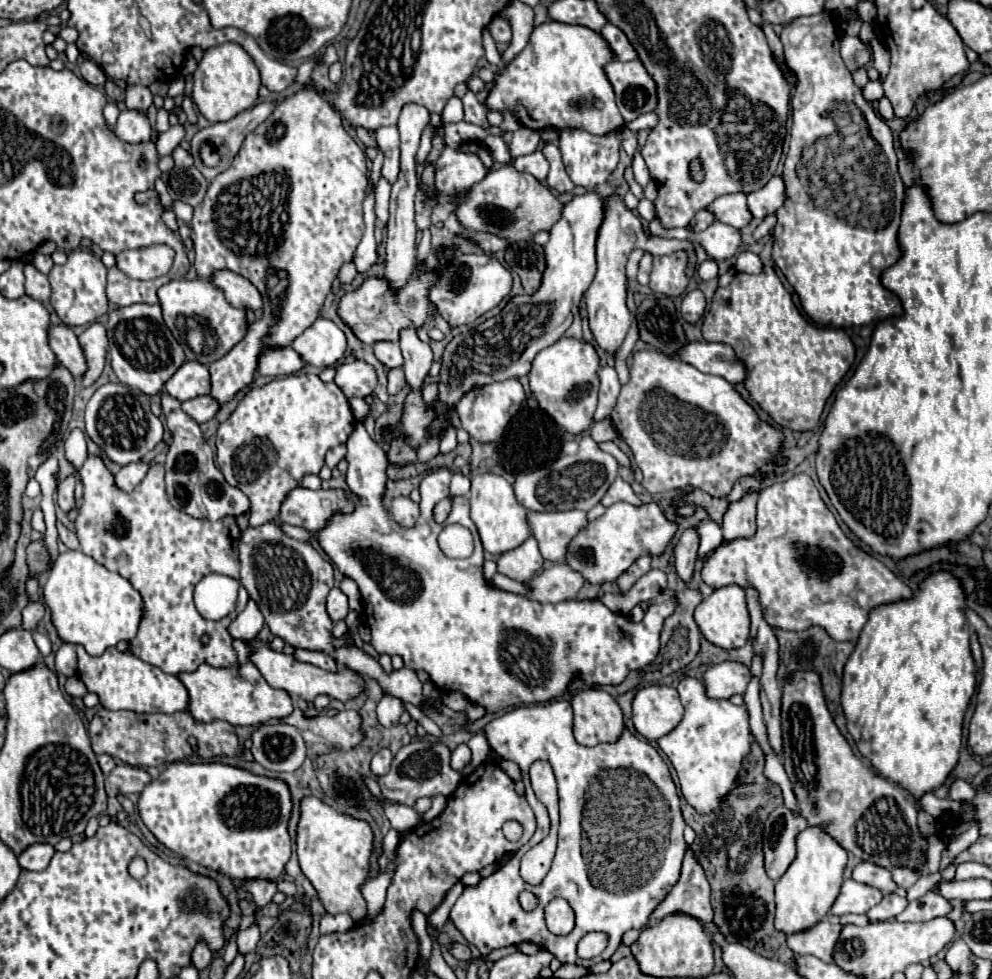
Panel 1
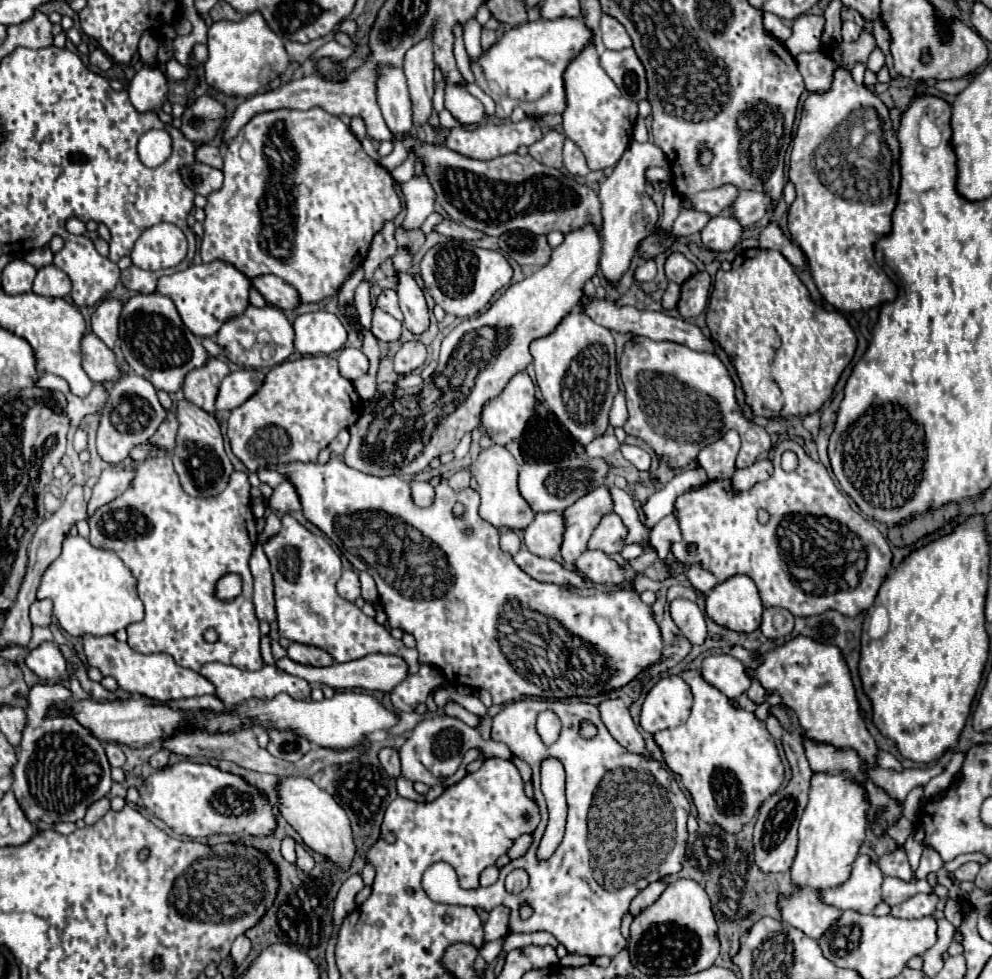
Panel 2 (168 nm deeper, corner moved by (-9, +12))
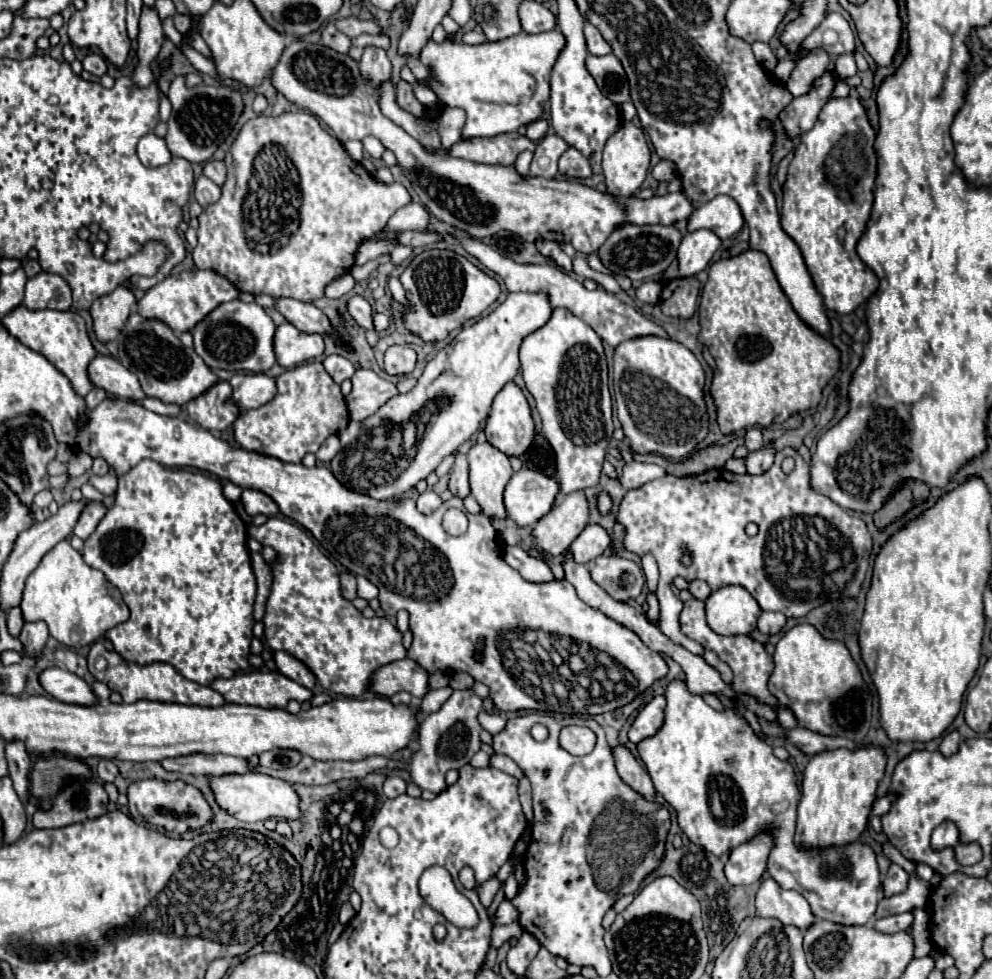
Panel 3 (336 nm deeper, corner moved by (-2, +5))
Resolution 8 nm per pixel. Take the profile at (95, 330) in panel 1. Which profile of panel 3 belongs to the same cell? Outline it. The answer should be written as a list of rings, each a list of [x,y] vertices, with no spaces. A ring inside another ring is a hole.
[[[118,285],[114,291],[98,297],[92,307],[90,315],[94,321],[94,333],[102,343],[116,339],[136,305],[136,297],[130,287]]]

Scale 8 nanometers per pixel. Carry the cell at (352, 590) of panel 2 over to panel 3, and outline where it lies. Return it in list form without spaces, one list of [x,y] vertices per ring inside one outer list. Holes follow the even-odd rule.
[[[342,573],[340,575],[340,583],[342,583],[342,595],[348,601],[356,599],[356,577],[352,573]]]

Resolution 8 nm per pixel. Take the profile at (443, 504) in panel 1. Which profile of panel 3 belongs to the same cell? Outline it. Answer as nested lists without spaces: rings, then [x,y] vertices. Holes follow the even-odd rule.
[[[456,451],[454,453],[454,467],[452,467],[452,473],[450,473],[450,491],[452,495],[464,499],[470,495],[470,485],[468,485],[468,461],[466,461],[466,455]]]

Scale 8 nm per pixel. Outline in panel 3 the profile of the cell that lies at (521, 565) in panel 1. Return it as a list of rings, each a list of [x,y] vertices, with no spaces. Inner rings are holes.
[[[584,491],[566,495],[534,527],[536,547],[546,555],[558,557],[582,533],[590,521],[590,503]]]

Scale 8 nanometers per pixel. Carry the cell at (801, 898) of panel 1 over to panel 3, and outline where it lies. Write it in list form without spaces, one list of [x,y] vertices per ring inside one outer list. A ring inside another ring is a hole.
[[[862,745],[856,749],[842,747],[816,753],[804,769],[796,843],[802,847],[828,847],[856,841],[866,827],[876,799],[876,787],[884,777],[884,767],[886,751],[880,745]]]

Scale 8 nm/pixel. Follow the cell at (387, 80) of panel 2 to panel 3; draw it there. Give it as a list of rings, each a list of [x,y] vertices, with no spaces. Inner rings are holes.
[[[372,45],[364,47],[362,59],[360,59],[360,71],[364,79],[370,77],[370,85],[380,85],[382,81],[388,81],[392,73],[392,65],[386,51]]]

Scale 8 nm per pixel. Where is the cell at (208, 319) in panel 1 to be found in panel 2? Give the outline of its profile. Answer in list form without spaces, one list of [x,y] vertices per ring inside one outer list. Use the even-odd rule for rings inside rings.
[[[211,262],[199,266],[191,264],[181,272],[161,276],[157,282],[157,292],[169,296],[175,302],[183,324],[197,338],[217,336],[219,328],[225,322],[231,322],[239,314],[243,314],[245,308],[249,306],[249,288],[251,288],[249,278],[241,274],[237,268],[229,266],[227,262]]]

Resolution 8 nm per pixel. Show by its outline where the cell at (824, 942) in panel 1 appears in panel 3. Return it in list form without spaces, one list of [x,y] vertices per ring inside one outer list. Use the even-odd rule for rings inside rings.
[[[772,877],[762,879],[756,893],[756,913],[774,917],[784,925],[794,925],[806,931],[814,923],[808,901],[798,891],[784,891]]]

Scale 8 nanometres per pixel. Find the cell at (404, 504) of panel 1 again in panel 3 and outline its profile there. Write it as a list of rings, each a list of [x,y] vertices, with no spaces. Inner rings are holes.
[[[426,491],[426,493],[422,493],[420,497],[418,497],[418,511],[420,513],[424,513],[424,515],[430,515],[430,513],[434,513],[440,505],[442,505],[442,499],[440,499],[440,495],[436,495],[434,491]]]

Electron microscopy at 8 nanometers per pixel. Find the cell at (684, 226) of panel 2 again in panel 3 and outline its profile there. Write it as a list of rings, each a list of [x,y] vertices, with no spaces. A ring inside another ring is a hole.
[[[624,225],[616,229],[598,249],[598,257],[602,265],[612,275],[624,275],[632,281],[656,279],[660,277],[666,267],[676,259],[678,245],[682,241],[682,233],[676,227],[666,225]]]

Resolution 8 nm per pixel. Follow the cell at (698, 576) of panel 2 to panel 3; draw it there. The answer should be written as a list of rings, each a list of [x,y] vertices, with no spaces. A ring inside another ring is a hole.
[[[692,581],[692,583],[690,583],[690,587],[688,587],[688,591],[690,591],[696,599],[700,599],[700,601],[708,599],[708,595],[712,593],[712,591],[710,591],[710,587],[706,585],[706,581]]]

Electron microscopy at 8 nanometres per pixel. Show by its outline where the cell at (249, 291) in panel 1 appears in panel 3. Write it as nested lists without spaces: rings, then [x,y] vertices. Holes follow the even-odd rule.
[[[278,299],[276,309],[302,333],[318,333],[322,337],[332,333],[330,319],[312,303],[296,299]]]

